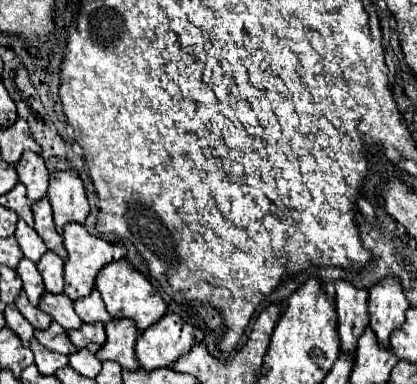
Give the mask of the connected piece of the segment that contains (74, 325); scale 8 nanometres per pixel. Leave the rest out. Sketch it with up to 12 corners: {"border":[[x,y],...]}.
{"border":[[43,294],[39,310],[65,330],[77,330],[83,322],[65,294]]}

